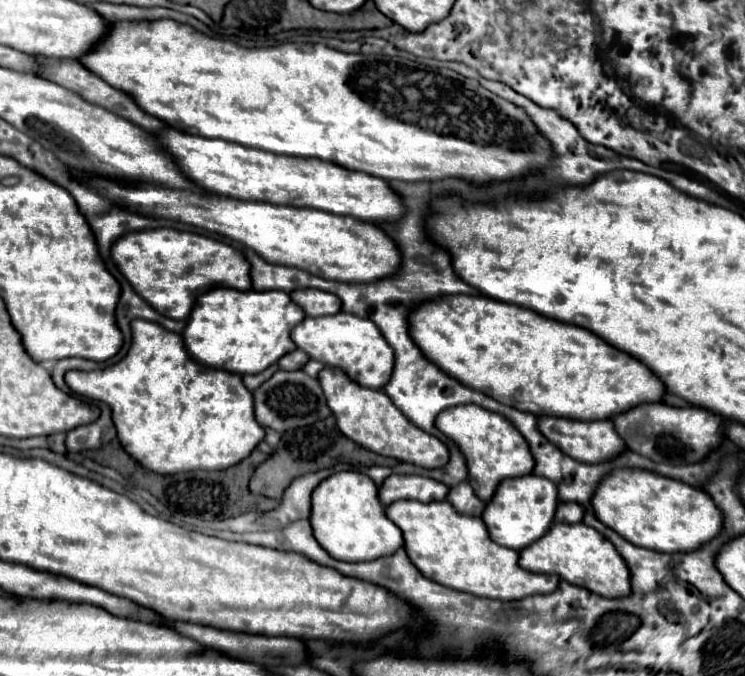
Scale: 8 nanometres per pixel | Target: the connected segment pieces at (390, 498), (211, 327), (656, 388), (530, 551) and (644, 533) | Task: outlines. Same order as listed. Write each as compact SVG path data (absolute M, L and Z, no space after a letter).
M390 475L380 485L378 497L384 507L400 499L416 499L422 503L444 501L448 487L440 481L422 475Z
M216 287L198 297L192 313L188 315L182 337L192 359L202 365L238 375L260 373L282 355L296 349L290 339L290 331L302 319L304 311L284 291L256 293Z
M478 295L440 297L440 301L424 301L420 309L412 309L408 321L412 321L412 341L416 341L422 353L430 361L436 361L444 373L456 377L456 381L466 387L532 415L568 417L578 421L610 419L640 403L662 401L660 397L666 393L662 381L650 373L646 365L634 357L628 359L626 353L620 353L592 331L548 319L512 303L500 303Z
M554 523L552 529L540 541L528 545L528 549L520 553L520 567L534 573L554 573L560 579L584 587L602 597L622 597L630 593L630 571L624 559L616 553L614 545L600 535L596 529L576 523Z
M624 467L602 477L592 495L592 507L604 525L632 545L662 553L694 551L716 537L722 527L720 509L702 489L644 469Z

